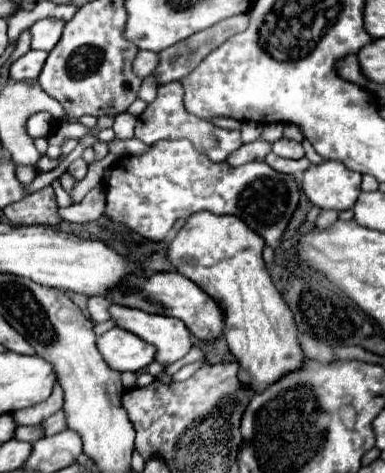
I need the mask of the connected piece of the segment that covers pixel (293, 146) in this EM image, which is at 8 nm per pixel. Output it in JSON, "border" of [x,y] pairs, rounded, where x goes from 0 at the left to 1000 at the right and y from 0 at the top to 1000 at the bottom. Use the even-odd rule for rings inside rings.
{"border":[[[725,292],[709,300],[709,321],[719,330],[735,330],[735,334],[787,334],[792,321],[787,321],[787,309],[766,296],[751,296],[751,292]]]}

